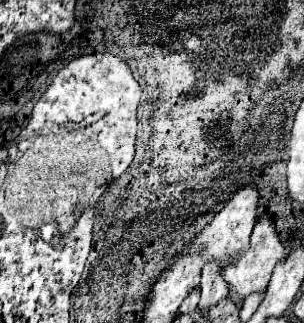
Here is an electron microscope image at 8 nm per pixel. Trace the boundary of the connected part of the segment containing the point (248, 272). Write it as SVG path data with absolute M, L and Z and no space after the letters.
M262 213L254 225L254 231L252 231L252 237L250 237L250 247L238 255L238 259L234 259L232 263L228 263L224 269L222 269L222 275L224 279L238 291L240 297L248 297L256 291L264 291L268 287L268 281L270 281L270 275L272 275L272 269L276 263L284 261L286 257L286 251L284 251L284 245L274 229L274 223L270 219L268 213Z

